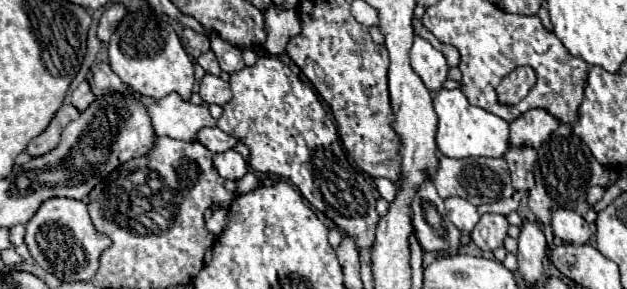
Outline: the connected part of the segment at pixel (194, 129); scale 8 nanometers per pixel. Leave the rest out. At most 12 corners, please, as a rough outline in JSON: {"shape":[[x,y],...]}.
{"shape":[[179,94],[143,98],[157,136],[195,142],[217,120]]}

